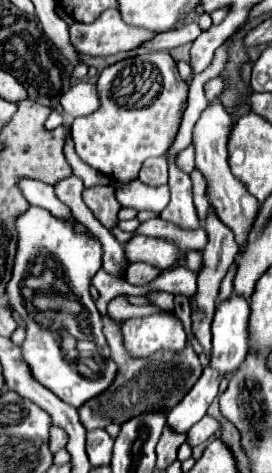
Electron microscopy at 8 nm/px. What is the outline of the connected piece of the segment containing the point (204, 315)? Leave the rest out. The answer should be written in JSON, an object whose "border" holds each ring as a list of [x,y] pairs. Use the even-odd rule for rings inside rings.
{"border":[[[210,210],[208,220],[204,222],[204,230],[208,234],[208,244],[202,250],[202,272],[198,272],[198,292],[192,296],[192,332],[198,338],[198,342],[204,346],[204,352],[210,354],[212,348],[212,334],[210,334],[210,324],[212,324],[212,316],[216,312],[216,296],[220,290],[220,282],[226,276],[226,272],[230,270],[230,266],[234,264],[234,258],[238,254],[238,244],[234,240],[234,234],[230,232],[230,228],[226,228],[218,216],[214,214],[214,210]]]}

